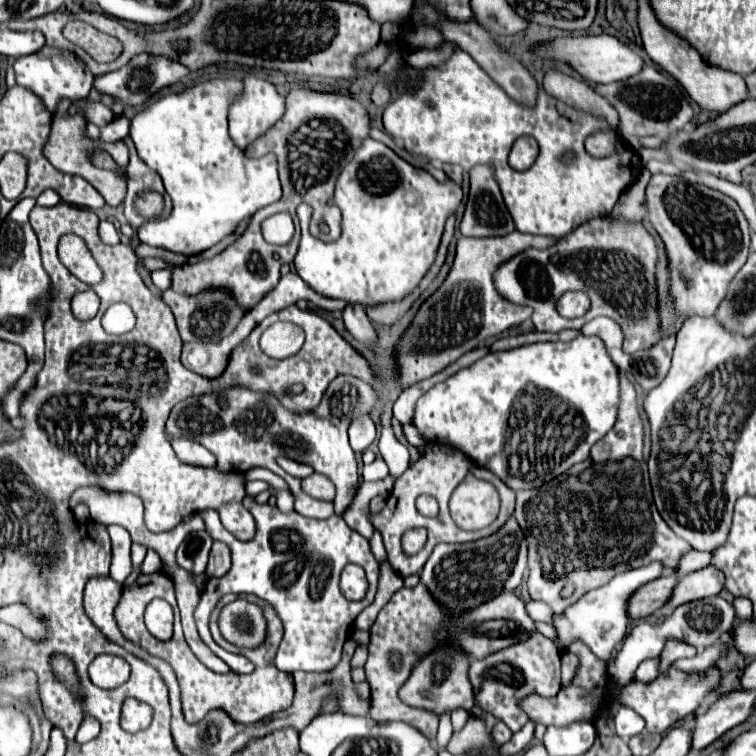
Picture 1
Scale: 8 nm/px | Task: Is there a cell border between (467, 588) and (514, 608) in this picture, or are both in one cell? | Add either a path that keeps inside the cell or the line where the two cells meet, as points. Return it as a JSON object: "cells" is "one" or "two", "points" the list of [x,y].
{"cells":"two","points":[[444,607],[462,611],[477,607],[483,602],[498,596],[502,591],[517,592]]}

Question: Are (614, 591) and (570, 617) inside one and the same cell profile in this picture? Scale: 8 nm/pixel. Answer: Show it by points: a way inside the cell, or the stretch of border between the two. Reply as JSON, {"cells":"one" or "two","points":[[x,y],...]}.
{"cells":"one","points":[[572,617]]}

